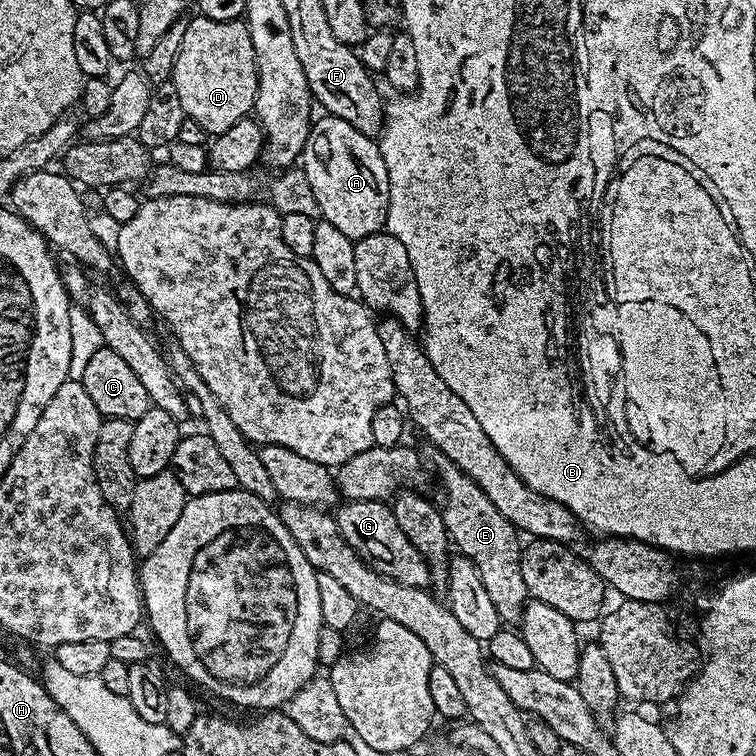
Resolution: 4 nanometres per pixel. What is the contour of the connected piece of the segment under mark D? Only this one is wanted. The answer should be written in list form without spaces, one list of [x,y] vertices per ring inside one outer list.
[[[196,14],[188,20],[186,35],[182,37],[178,58],[174,62],[171,84],[178,90],[182,110],[187,119],[198,122],[209,137],[215,138],[230,130],[234,122],[245,119],[255,109],[258,94],[258,74],[262,71],[258,57],[254,54],[254,42],[250,42],[250,30],[243,19],[230,22],[214,22],[210,18]]]

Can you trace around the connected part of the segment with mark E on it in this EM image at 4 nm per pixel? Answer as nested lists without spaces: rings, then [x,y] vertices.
[[[425,443],[422,460],[432,467],[434,475],[440,479],[440,488],[444,491],[442,511],[448,531],[448,539],[454,545],[455,551],[465,556],[478,570],[478,578],[482,578],[482,586],[486,586],[486,594],[490,602],[498,610],[501,621],[508,626],[519,625],[524,606],[530,597],[522,578],[521,533],[500,513],[498,506],[486,498],[482,486],[474,482],[461,468],[454,466],[442,450],[438,450],[430,443]]]

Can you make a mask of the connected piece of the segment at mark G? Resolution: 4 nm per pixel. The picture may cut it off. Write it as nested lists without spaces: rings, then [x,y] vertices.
[[[350,500],[342,504],[342,508],[335,513],[336,526],[340,537],[356,551],[363,560],[371,564],[375,572],[385,576],[387,580],[401,584],[402,586],[412,586],[414,588],[427,589],[430,584],[430,569],[428,563],[422,558],[422,554],[402,534],[402,529],[398,527],[398,522],[394,518],[391,507],[383,500]]]

